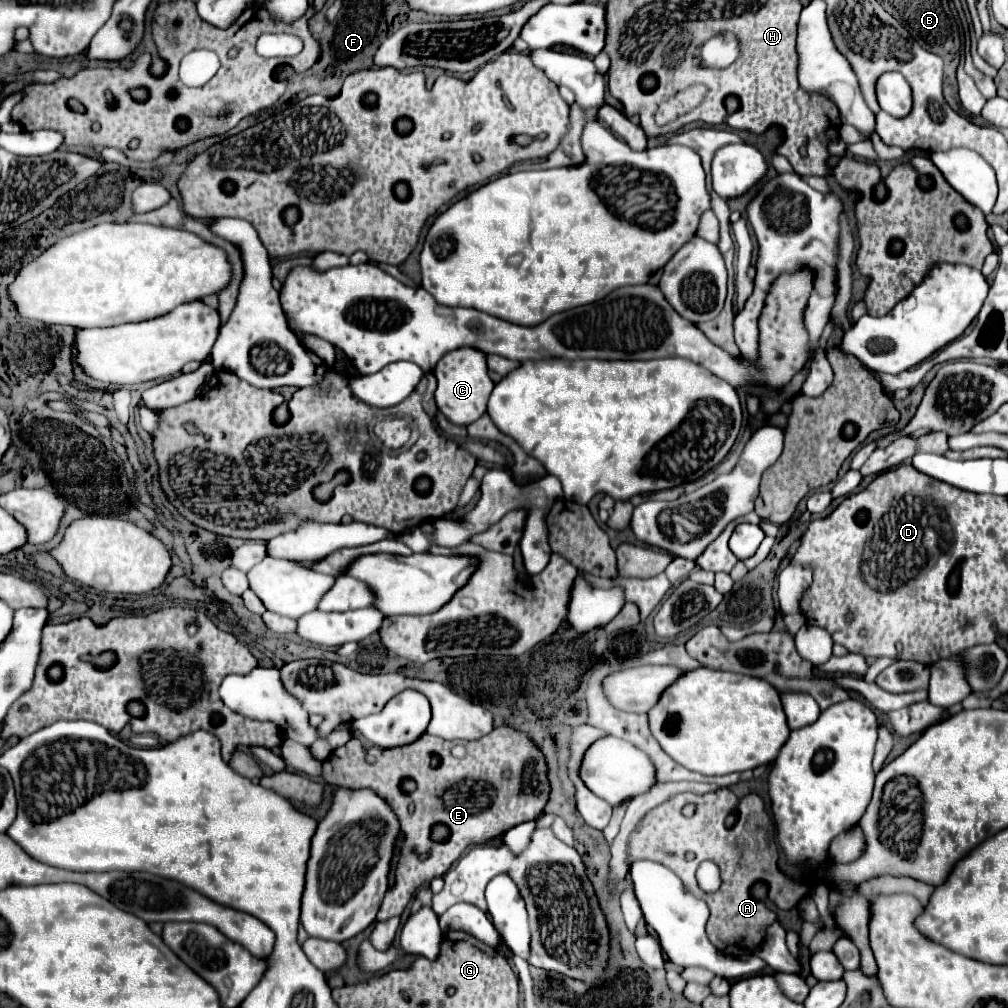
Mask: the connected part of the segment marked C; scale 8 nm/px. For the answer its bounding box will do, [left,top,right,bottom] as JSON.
[434,346,494,426]

